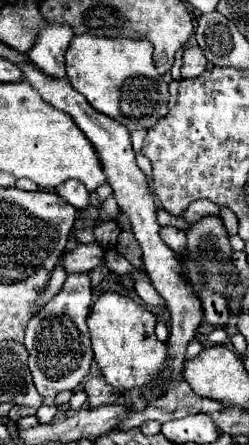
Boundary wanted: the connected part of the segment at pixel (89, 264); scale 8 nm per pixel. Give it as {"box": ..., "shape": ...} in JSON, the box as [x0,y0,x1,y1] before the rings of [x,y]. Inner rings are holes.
{"box":[66,243,104,271],"shape":[[[82,243],[78,245],[74,251],[66,253],[66,271],[92,271],[96,269],[98,265],[102,265],[104,261],[104,249],[98,245],[98,243]]]}

